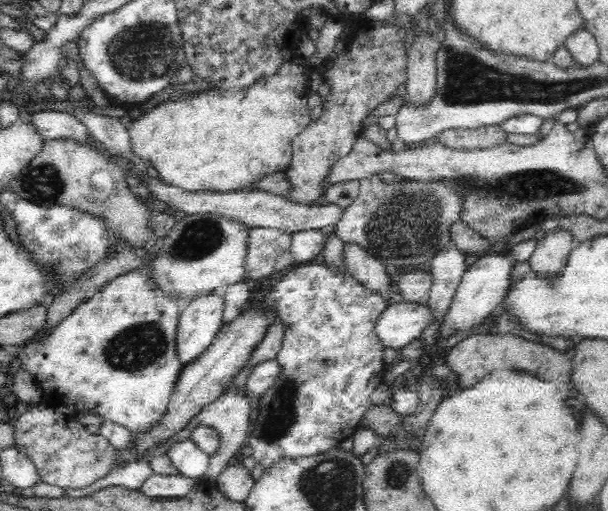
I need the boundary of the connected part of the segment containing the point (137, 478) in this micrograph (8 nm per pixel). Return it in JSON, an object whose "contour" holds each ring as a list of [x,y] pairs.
{"contour":[[[149,462],[126,463],[125,466],[120,466],[107,477],[97,481],[93,486],[77,491],[77,494],[91,495],[93,492],[108,486],[120,486],[129,490],[139,490],[145,479],[154,474],[155,472],[153,472]]]}

